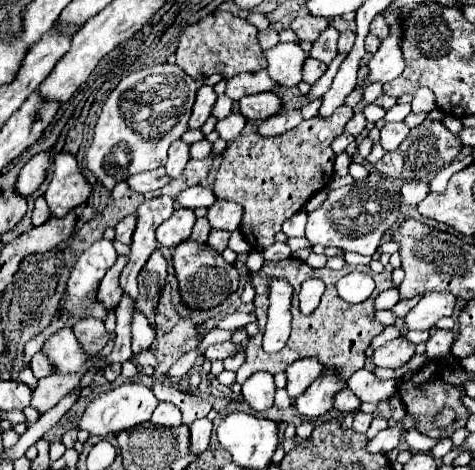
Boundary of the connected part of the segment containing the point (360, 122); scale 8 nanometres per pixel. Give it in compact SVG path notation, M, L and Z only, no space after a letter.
M356 112L356 114L352 116L352 120L346 124L346 132L352 134L352 136L358 136L364 128L366 128L366 118L364 118L362 112Z

